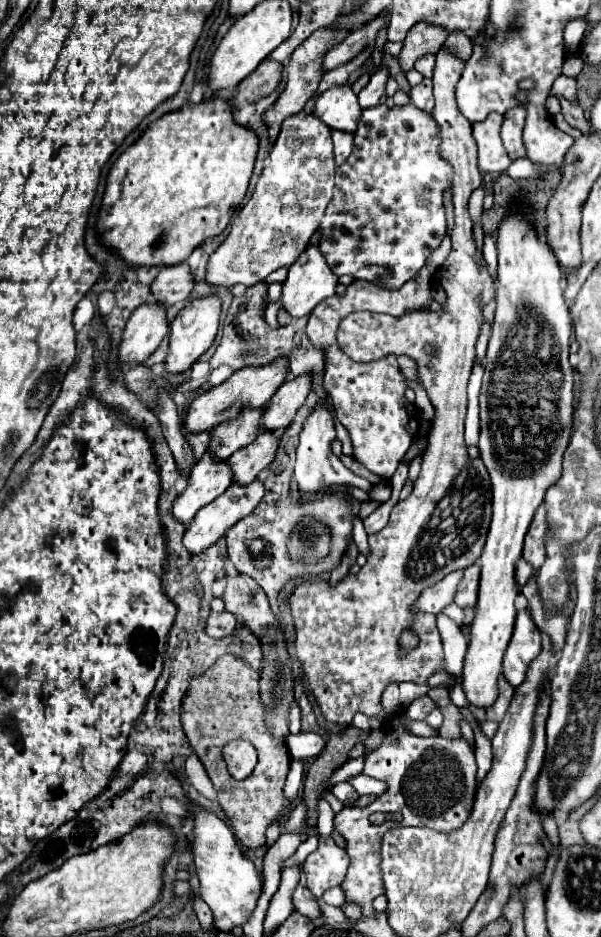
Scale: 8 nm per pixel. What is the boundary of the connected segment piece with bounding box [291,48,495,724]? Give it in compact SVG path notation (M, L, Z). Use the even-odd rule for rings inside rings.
M441 50L437 54L435 64L435 76L433 76L433 94L435 94L435 110L433 120L439 124L439 156L447 160L453 166L453 204L455 204L455 226L451 230L453 248L447 256L447 262L443 262L441 268L441 288L447 294L447 300L443 304L443 312L413 312L411 316L395 318L388 314L372 314L368 311L356 312L343 319L337 330L337 344L339 348L353 358L355 362L371 362L375 358L387 356L387 354L405 354L415 360L419 368L419 382L429 394L429 400L435 408L435 420L433 430L429 434L429 448L423 454L421 462L421 474L413 486L413 492L407 500L397 502L389 524L369 536L371 556L367 558L367 564L357 572L349 574L345 580L341 580L335 588L331 588L327 582L315 582L315 584L301 584L297 586L295 594L291 596L291 614L295 620L295 648L297 658L303 664L303 670L309 678L311 690L315 694L315 700L325 716L325 720L335 724L351 724L353 716L357 712L363 712L369 718L385 718L385 712L381 708L381 694L389 682L419 682L425 684L427 678L437 670L445 666L443 660L443 644L441 636L437 632L435 616L433 614L413 614L411 604L417 600L417 596L427 588L443 580L449 572L463 570L477 562L477 558L483 552L483 544L489 532L491 524L491 480L489 472L481 458L469 458L467 444L463 438L463 420L467 412L467 382L473 370L475 360L475 344L479 338L481 324L489 318L485 318L483 308L495 300L495 280L489 274L487 262L477 252L475 240L473 240L473 220L469 216L469 196L475 188L483 184L481 172L477 168L477 144L471 136L471 122L459 112L455 104L455 84L463 72L463 60L455 58L449 50ZM413 628L421 644L401 656L399 652L399 636L403 630Z

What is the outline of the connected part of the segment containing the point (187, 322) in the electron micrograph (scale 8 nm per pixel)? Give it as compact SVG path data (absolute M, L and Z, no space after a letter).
M207 296L207 298L195 298L189 306L185 306L175 316L169 330L169 338L171 338L169 354L165 358L165 368L169 374L187 372L193 366L193 362L197 362L199 356L213 344L219 328L219 314L221 314L221 300L217 296Z

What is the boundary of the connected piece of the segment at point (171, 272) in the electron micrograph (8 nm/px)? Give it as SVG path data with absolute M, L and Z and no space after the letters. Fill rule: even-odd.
M187 264L161 268L161 272L157 274L157 278L151 284L151 300L169 308L175 302L185 300L191 294L193 284L195 280Z

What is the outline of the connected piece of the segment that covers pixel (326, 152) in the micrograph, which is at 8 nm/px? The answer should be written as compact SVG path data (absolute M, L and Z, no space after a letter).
M299 112L283 122L269 154L269 166L263 168L251 200L241 208L229 236L207 262L207 284L225 288L233 288L235 284L253 286L265 282L271 272L291 266L301 256L309 238L319 228L335 186L329 134L331 130L313 114Z

